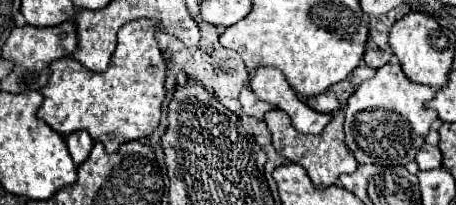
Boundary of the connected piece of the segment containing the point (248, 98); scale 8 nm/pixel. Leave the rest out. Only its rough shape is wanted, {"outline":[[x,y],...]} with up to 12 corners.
{"outline":[[243,89],[239,103],[251,117],[263,115],[275,109],[271,103],[257,99],[251,89]]}

